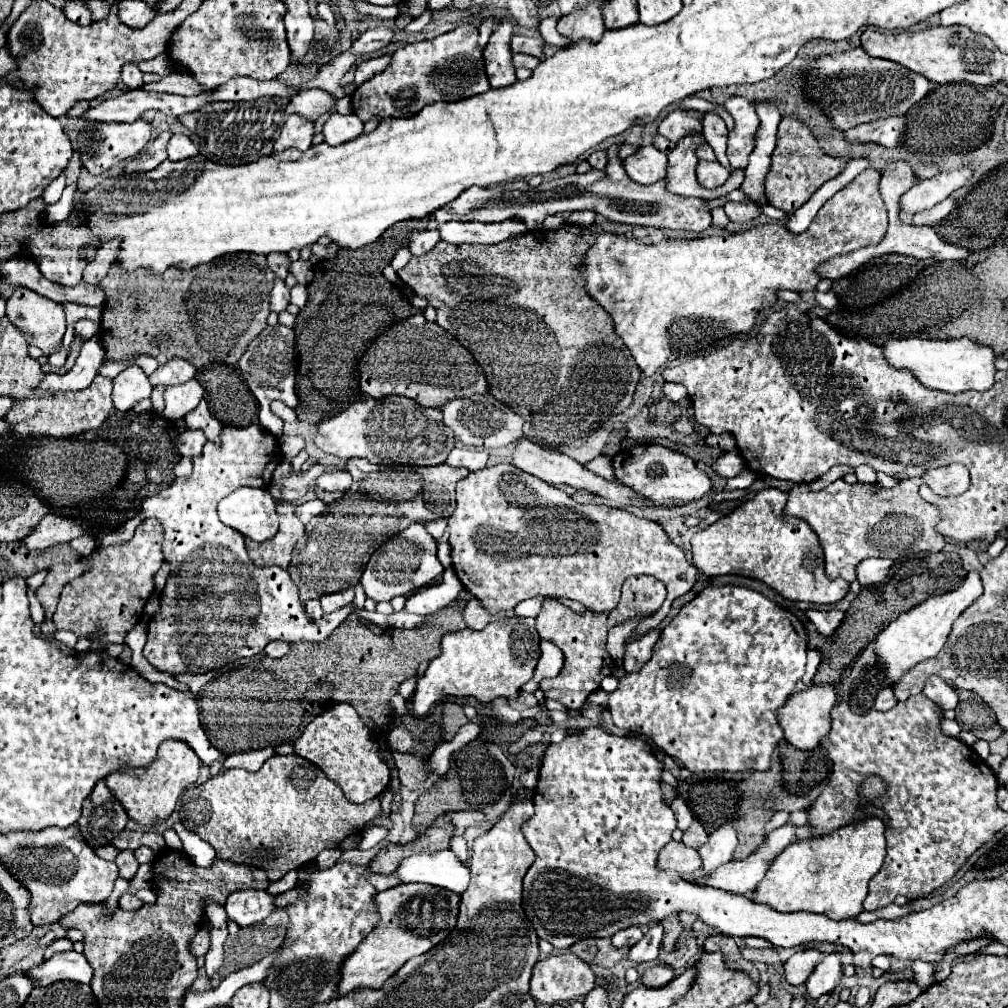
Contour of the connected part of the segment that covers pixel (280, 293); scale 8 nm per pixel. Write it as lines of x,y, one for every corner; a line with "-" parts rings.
276,277
274,287
272,287
272,293
270,293
270,305
272,305
272,311
276,311
276,313
284,311
286,305
288,305
288,301
290,301
290,289
286,287
286,283
284,283
282,279

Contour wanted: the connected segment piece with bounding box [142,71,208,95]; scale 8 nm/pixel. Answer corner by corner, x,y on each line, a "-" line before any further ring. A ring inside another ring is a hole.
174,71
170,75
164,75
160,81
156,83
144,83
142,89
146,91
162,91
162,93
178,93
178,95
198,95
198,91
208,91
202,89
198,83
194,83
194,79
186,73

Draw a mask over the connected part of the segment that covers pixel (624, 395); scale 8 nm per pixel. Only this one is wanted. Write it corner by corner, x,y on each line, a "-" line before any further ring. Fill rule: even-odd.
592,223
588,227
568,225
568,229
560,227
556,231
548,231
548,229
528,231
526,235
506,239
498,245
452,245
452,243
440,241
432,251
428,251
422,257
412,257
406,263
406,267
398,271
398,279
402,283
406,283
418,297
424,297
438,311
438,325
444,327
450,335
454,335
462,343
462,347
466,347
474,355
474,359
478,361
478,365
482,367
482,371
486,375
488,393
492,397
496,397
498,401
506,403
512,411
516,411
520,415
528,415
528,419
524,421
524,435
530,441
534,441
542,447
556,449
556,451
560,451
562,445
570,445
574,439
588,437
590,433
600,429
602,423
608,421
612,415
622,413
632,403
632,393
634,393
634,387
636,387
638,377
640,377
640,369
634,363
630,349
614,333
614,321
610,319
610,313
594,297
586,295
586,285
582,279
582,273
584,273
582,265
584,265
584,257
586,257
588,247
592,247
592,243
600,231
602,231
602,227
598,223

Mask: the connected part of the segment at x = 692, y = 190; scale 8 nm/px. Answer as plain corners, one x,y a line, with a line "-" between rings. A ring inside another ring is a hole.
698,131
694,135
686,135
678,141
676,149
668,155
668,191
676,195
690,195
700,199
716,199
720,195
727,195
740,188
745,175
743,170
734,171
724,185
715,189
702,189
696,181
696,165
698,157
696,151
700,145
704,145
704,133

